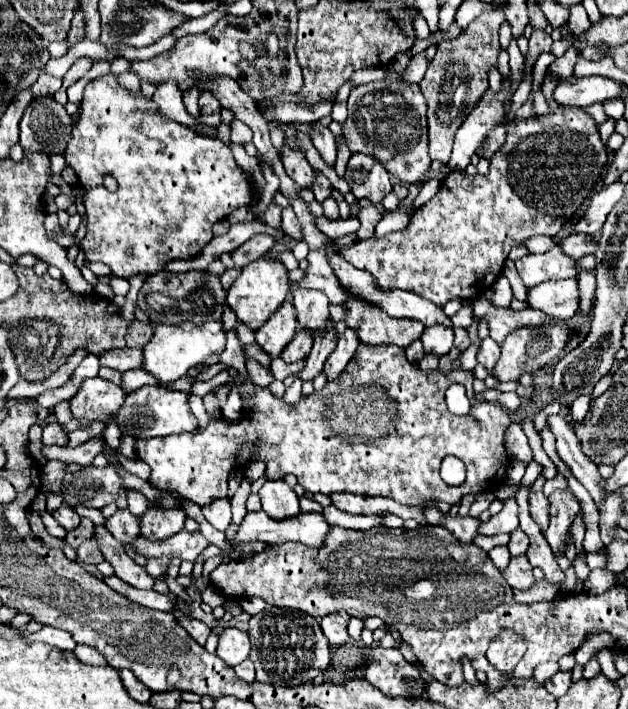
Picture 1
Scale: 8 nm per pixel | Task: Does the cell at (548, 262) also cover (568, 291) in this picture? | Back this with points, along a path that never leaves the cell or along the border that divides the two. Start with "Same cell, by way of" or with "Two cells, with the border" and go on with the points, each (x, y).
Two cells, with the border (528, 289), (540, 285), (542, 282), (552, 280), (565, 280), (568, 278), (577, 278)

